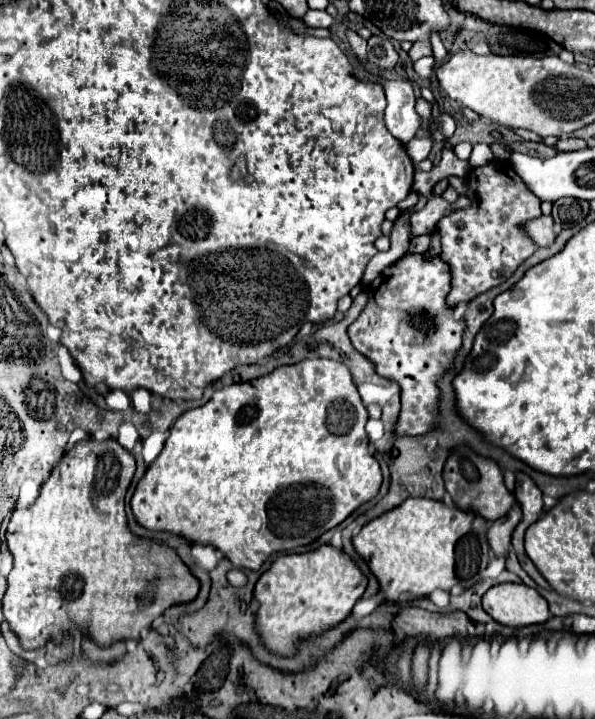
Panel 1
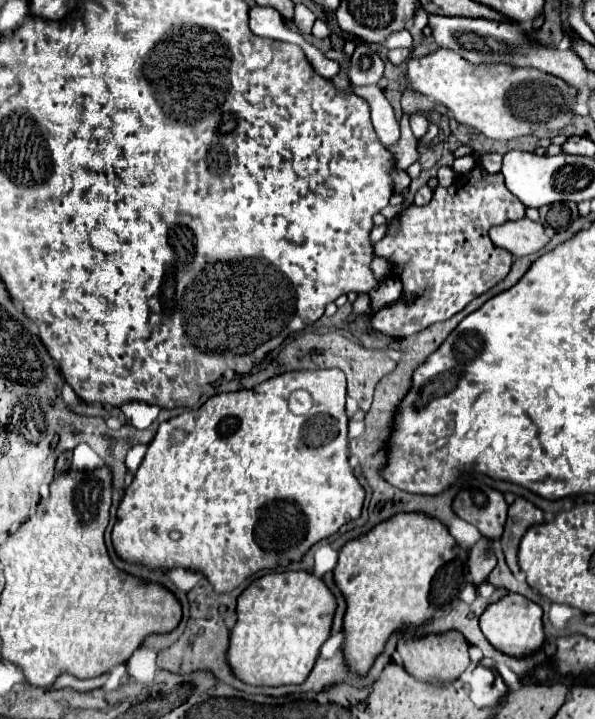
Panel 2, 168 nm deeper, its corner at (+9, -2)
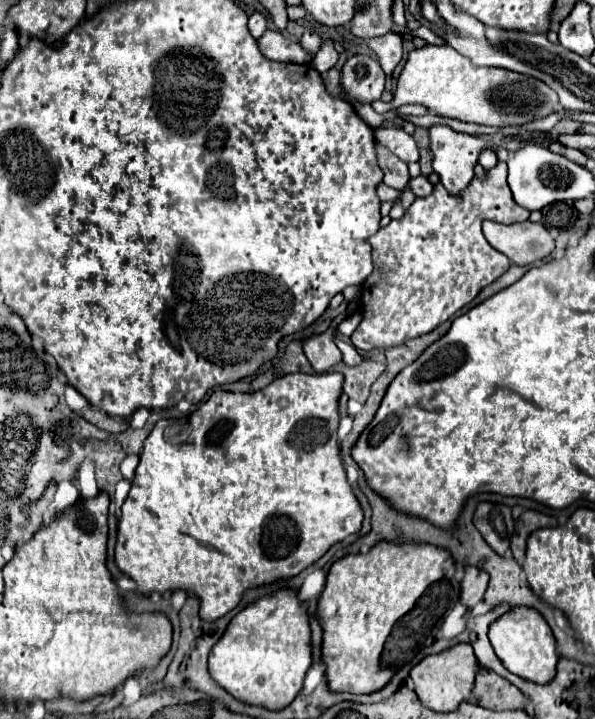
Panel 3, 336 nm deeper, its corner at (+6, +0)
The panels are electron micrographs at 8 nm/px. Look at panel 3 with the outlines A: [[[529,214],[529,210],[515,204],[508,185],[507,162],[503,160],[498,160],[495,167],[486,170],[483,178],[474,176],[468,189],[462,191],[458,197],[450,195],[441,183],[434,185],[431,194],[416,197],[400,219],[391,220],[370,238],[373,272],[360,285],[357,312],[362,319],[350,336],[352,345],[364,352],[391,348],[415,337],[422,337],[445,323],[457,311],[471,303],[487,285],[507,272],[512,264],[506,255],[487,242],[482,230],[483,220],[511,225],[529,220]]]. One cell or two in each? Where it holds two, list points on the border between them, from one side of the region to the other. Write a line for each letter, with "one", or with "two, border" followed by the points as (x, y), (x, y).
A: one

